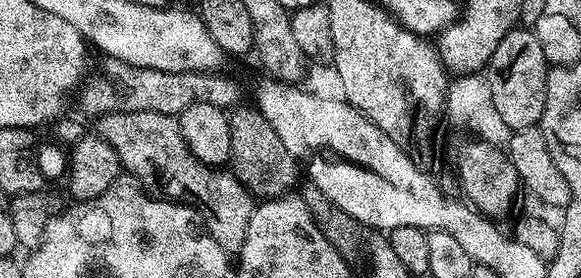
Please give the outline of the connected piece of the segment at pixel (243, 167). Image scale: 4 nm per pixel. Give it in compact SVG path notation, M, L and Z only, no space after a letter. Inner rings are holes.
M256 106L251 108L231 109L228 125L230 126L230 150L232 159L230 171L238 178L240 185L261 201L275 200L277 196L291 193L296 184L297 157L282 146L282 141L274 132L266 118Z

